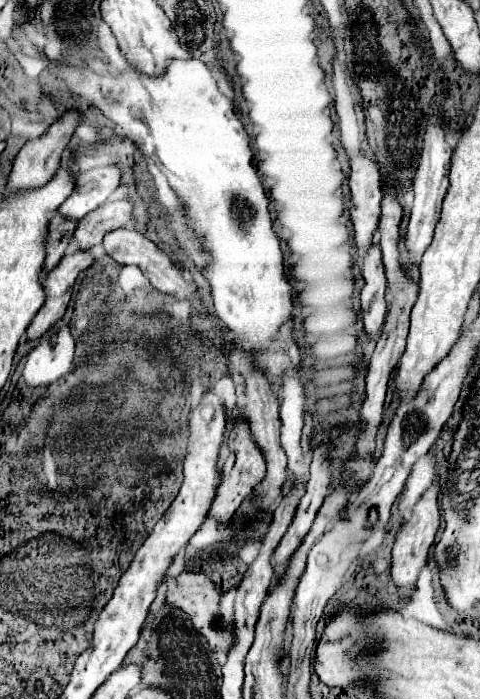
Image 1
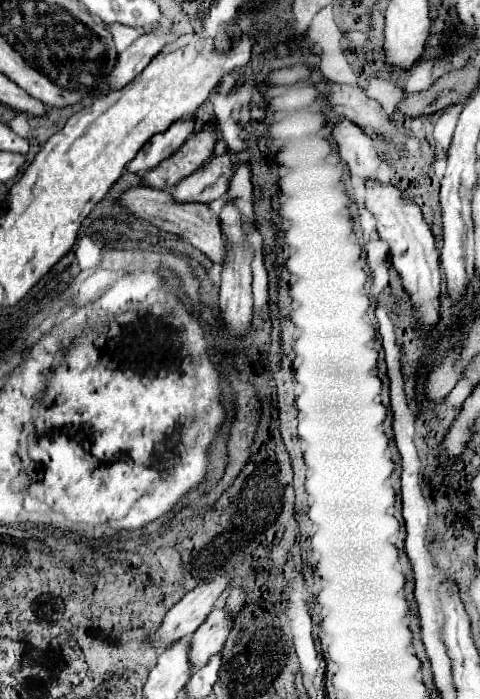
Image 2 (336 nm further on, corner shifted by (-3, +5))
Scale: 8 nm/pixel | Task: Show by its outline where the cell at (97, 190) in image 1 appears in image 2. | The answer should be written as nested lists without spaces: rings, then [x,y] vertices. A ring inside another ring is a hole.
[[[194,116],[174,122],[164,134],[156,134],[148,140],[148,146],[140,150],[140,154],[126,166],[126,172],[130,174],[146,174],[148,170],[156,168],[162,160],[170,158],[194,132]]]

